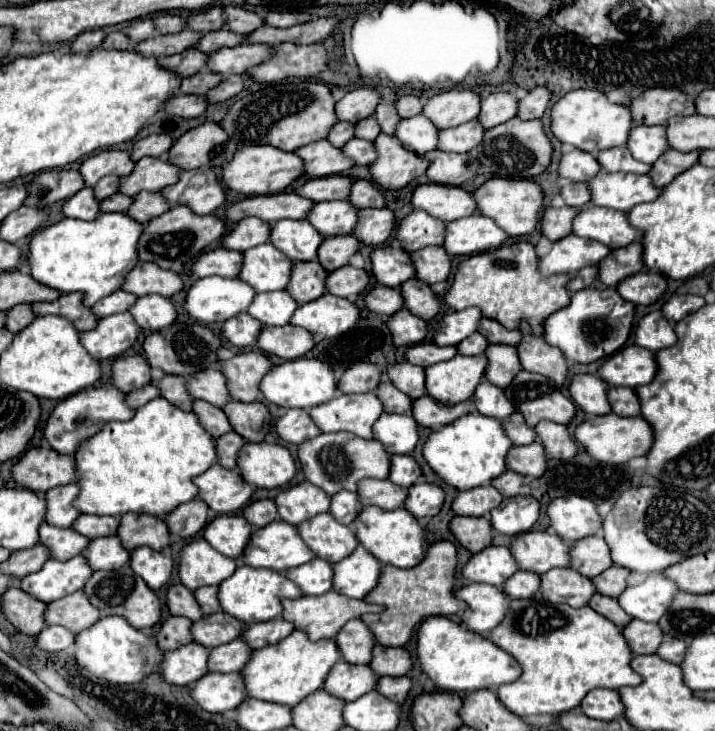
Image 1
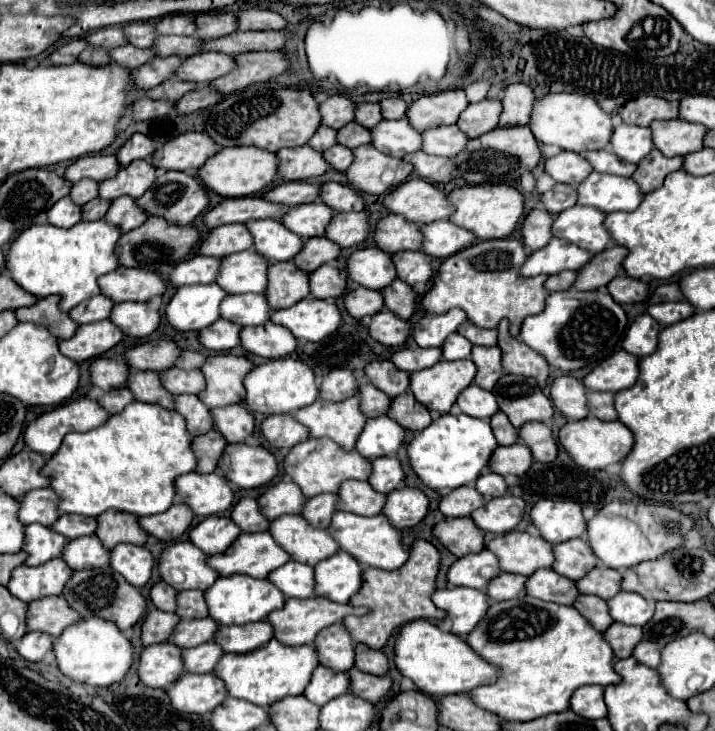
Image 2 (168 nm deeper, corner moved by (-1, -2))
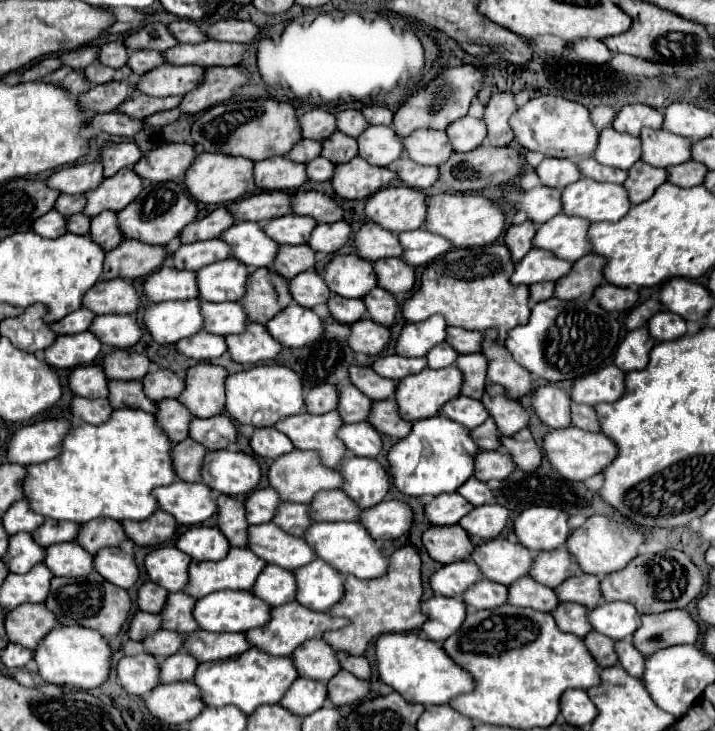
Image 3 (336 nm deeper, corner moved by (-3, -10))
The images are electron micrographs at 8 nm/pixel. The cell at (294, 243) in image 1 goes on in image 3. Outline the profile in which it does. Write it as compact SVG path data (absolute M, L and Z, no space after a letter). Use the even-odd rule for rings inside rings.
M237 222L233 228L221 232L219 240L227 242L231 256L243 264L267 268L277 254L277 242L269 240L257 222Z

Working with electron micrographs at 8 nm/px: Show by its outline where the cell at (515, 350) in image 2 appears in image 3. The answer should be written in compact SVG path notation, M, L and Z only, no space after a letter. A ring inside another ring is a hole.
M487 328L481 342L481 354L487 358L487 380L503 386L505 394L517 400L531 392L531 374L513 360L505 346L499 346L495 340L497 330Z

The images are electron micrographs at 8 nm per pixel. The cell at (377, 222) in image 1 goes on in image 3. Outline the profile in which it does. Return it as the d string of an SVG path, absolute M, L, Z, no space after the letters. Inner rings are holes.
M333 222L333 224L317 224L313 234L307 240L309 248L315 248L315 252L333 254L349 240L349 224L347 222Z

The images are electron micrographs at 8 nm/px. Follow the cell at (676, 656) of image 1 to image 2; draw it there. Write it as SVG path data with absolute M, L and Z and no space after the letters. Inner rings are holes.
M643 640L643 642L637 644L633 656L635 656L641 664L647 664L647 666L651 666L651 668L657 668L657 666L659 666L661 650L663 650L661 644L655 644L655 642L647 642L647 640Z

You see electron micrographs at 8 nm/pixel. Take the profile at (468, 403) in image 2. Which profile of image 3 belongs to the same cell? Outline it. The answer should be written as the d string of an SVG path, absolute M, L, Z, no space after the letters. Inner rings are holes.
M455 396L453 400L449 400L449 404L445 404L445 408L441 408L439 414L469 428L469 430L489 418L483 404L479 400L473 400L467 396Z

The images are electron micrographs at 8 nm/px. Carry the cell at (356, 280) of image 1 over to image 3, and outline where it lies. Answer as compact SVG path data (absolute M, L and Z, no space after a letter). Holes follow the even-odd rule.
M305 270L301 272L301 276L295 276L293 280L289 280L289 292L293 300L305 308L325 304L331 296L323 278L313 270Z

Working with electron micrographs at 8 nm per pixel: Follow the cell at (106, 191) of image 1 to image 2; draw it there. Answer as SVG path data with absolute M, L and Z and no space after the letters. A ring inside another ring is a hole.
M79 180L71 188L71 198L81 206L87 204L89 200L95 200L97 196L99 196L99 182L95 180Z

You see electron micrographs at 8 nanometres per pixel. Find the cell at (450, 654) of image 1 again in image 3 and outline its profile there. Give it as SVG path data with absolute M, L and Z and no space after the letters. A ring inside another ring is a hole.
M415 632L409 634L381 634L375 640L377 674L381 682L399 692L413 704L445 704L451 698L473 690L473 678L459 668L441 648L441 644L427 640Z

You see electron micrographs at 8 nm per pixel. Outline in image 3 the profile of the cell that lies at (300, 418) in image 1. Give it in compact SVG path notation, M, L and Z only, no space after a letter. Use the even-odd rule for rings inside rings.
M255 428L255 432L249 438L249 446L255 456L271 458L271 460L293 450L291 440L275 428Z

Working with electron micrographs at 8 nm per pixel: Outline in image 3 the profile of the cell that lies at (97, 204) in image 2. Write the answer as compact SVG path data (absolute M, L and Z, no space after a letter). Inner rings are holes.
M73 214L67 218L67 232L85 236L89 232L89 224L91 224L91 218L87 218L83 214Z

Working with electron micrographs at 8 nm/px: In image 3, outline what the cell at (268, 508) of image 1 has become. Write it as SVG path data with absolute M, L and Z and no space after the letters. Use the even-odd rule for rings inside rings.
M219 496L219 510L217 510L217 528L227 536L231 546L247 546L247 520L245 520L245 506L243 502Z

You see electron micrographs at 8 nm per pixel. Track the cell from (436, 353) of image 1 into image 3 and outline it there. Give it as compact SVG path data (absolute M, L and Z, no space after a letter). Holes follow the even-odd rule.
M379 356L371 368L383 376L383 378L391 378L391 380L401 380L409 374L417 374L427 366L425 358L403 358L403 356Z

